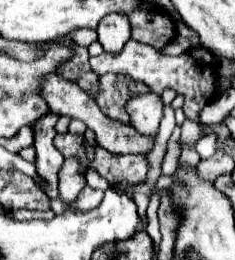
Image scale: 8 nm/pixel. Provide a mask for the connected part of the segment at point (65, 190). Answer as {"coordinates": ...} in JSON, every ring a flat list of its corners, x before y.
{"coordinates":[[66,159,62,169,60,169,60,181,58,181,58,191,60,191,60,201,64,207,72,207,78,199,80,189,86,185,84,179,86,169,80,167,76,159]]}

